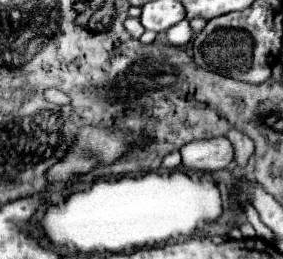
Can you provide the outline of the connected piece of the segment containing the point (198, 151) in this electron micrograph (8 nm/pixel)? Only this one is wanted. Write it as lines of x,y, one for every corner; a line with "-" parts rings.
224,136
188,142
186,146
180,148
180,154
182,154
182,166
186,170
200,172
200,174
204,174
204,172
210,174
210,172
222,170
234,158
232,144

